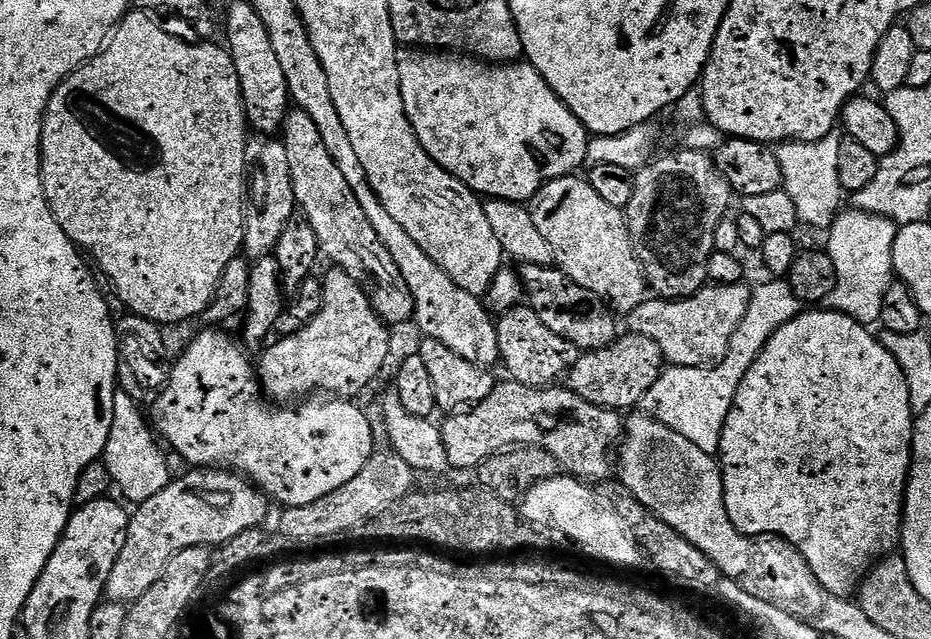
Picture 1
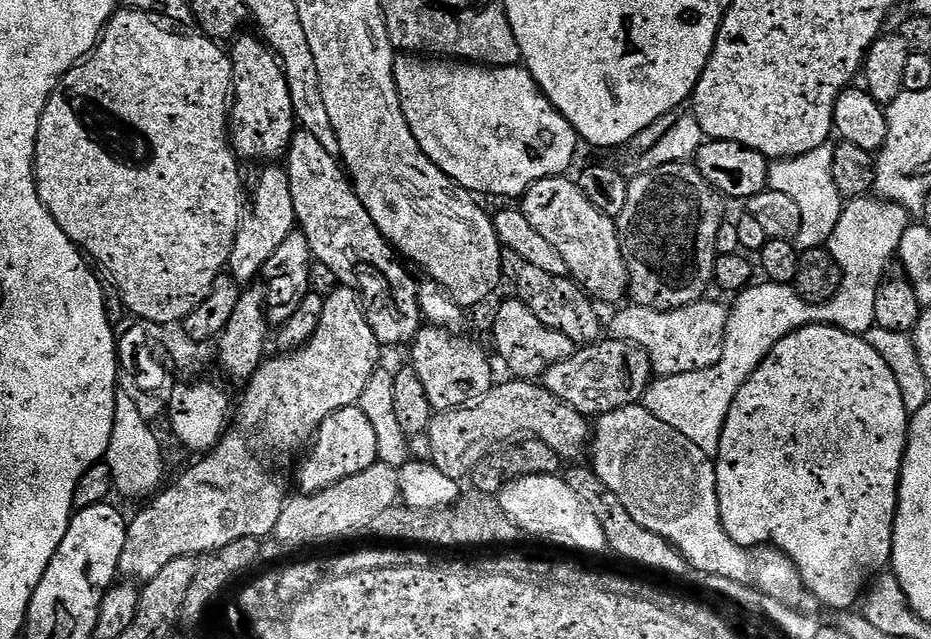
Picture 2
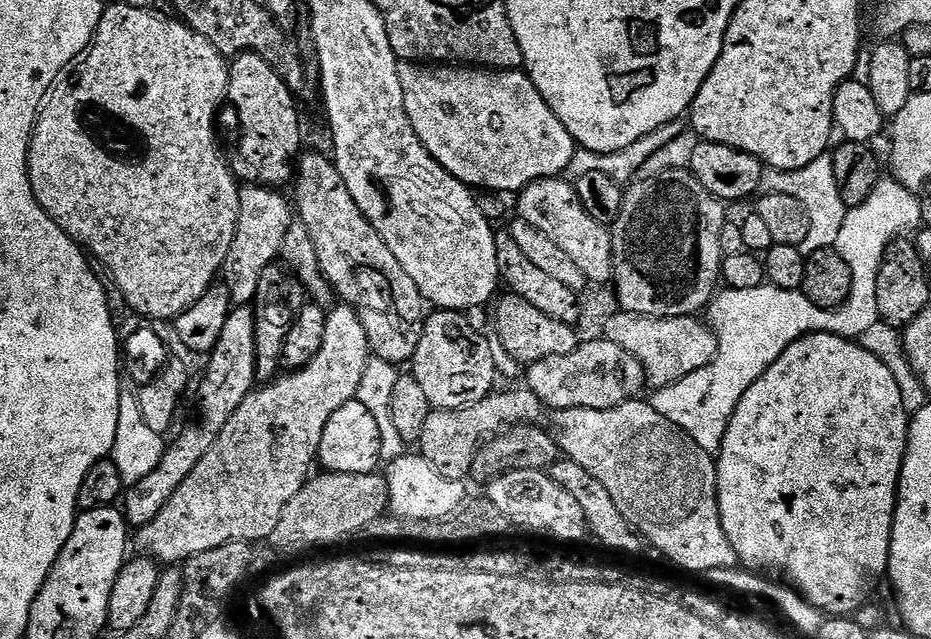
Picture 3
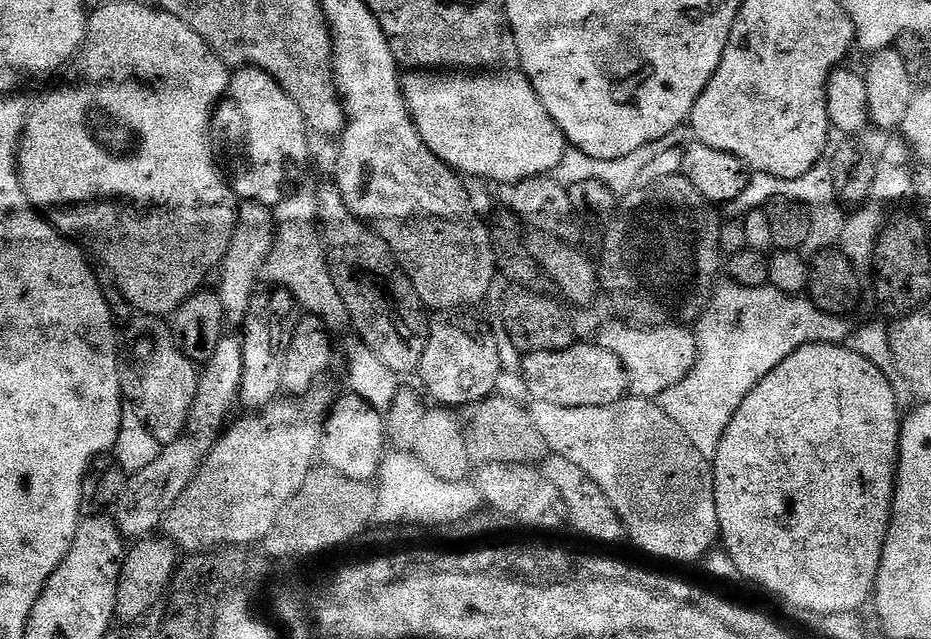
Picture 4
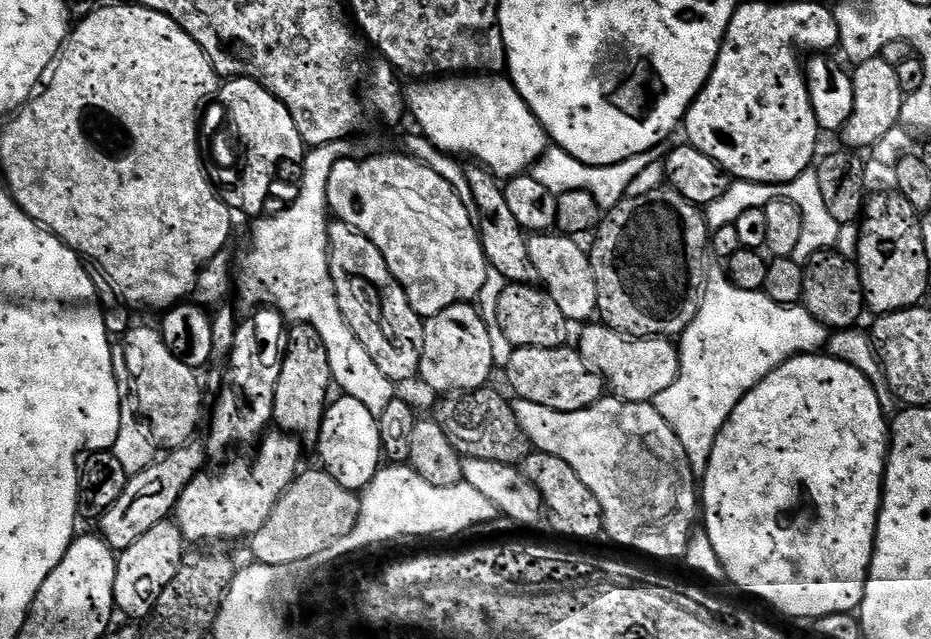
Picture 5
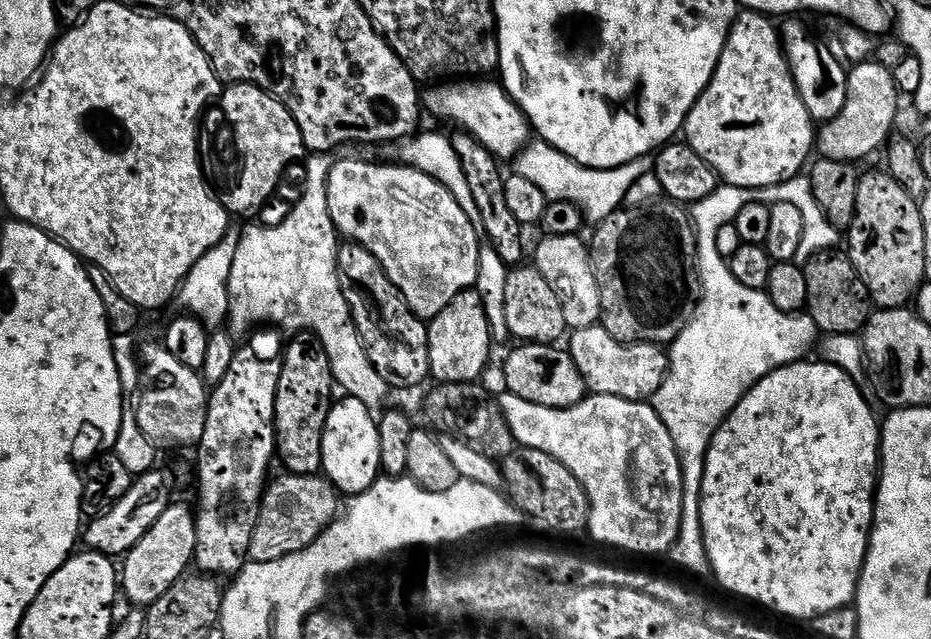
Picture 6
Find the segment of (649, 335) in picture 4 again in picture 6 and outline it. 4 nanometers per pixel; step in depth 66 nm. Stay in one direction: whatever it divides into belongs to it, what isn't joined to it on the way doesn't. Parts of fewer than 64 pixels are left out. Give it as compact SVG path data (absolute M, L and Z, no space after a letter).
M602 326L577 328L571 336L567 341L566 351L574 358L574 366L578 366L584 387L589 393L648 402L666 378L668 352L659 344L623 344Z

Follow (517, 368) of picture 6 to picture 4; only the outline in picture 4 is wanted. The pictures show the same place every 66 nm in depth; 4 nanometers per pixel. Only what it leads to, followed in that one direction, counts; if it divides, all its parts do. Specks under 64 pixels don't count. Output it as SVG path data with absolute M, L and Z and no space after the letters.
M577 342L566 350L557 352L530 352L523 357L520 364L520 376L524 379L524 388L538 404L550 406L566 406L567 408L589 408L590 406L610 406L614 402L625 399L629 395L628 382L624 368L611 354L604 351L599 343L583 344Z

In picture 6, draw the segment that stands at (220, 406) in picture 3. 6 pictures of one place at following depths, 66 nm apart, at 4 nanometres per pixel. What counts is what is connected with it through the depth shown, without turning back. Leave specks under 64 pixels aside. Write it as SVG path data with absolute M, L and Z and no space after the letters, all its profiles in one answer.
M153 470L145 472L143 476L135 477L130 490L109 512L93 516L87 521L82 532L82 540L83 543L88 543L85 545L91 551L100 552L103 556L123 558L140 541L142 534L146 534L146 530L150 530L150 526L154 526L154 522L162 518L162 510L166 510L174 500L172 496L174 480L169 473L167 476L160 471Z

